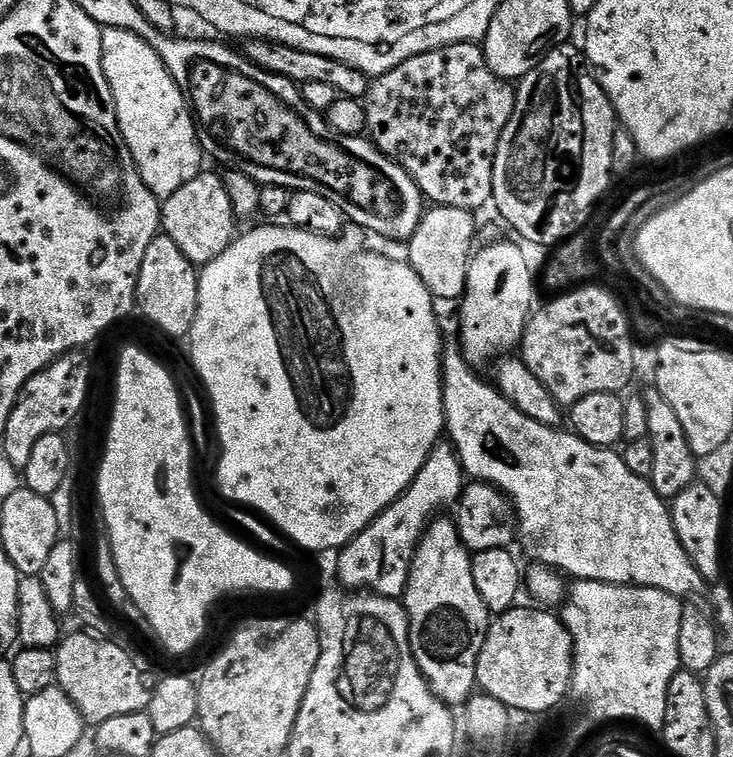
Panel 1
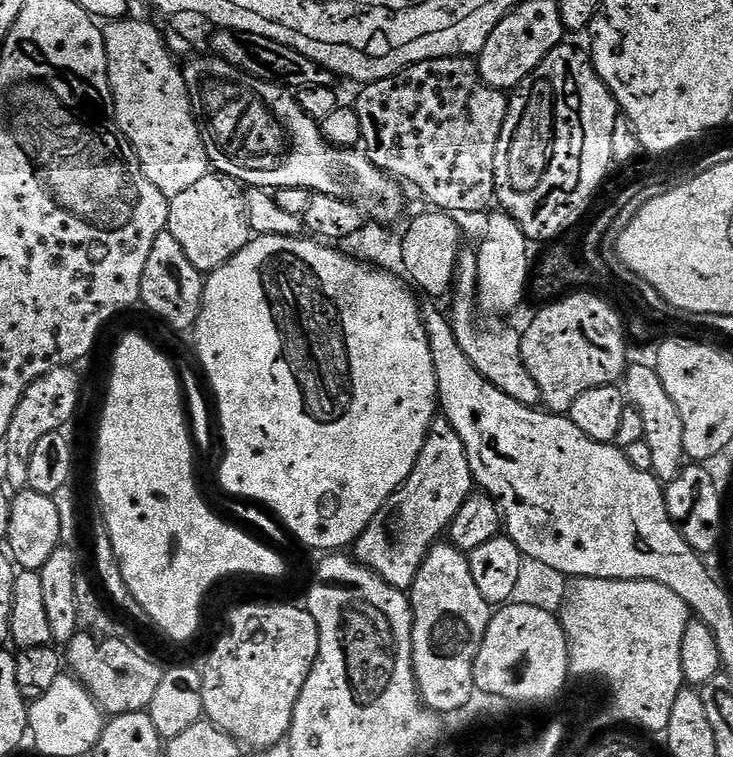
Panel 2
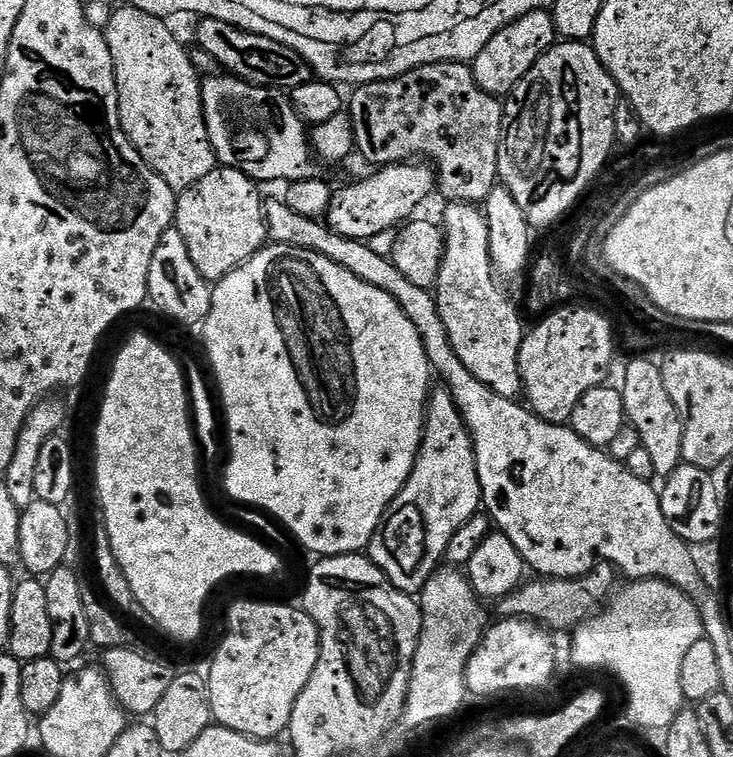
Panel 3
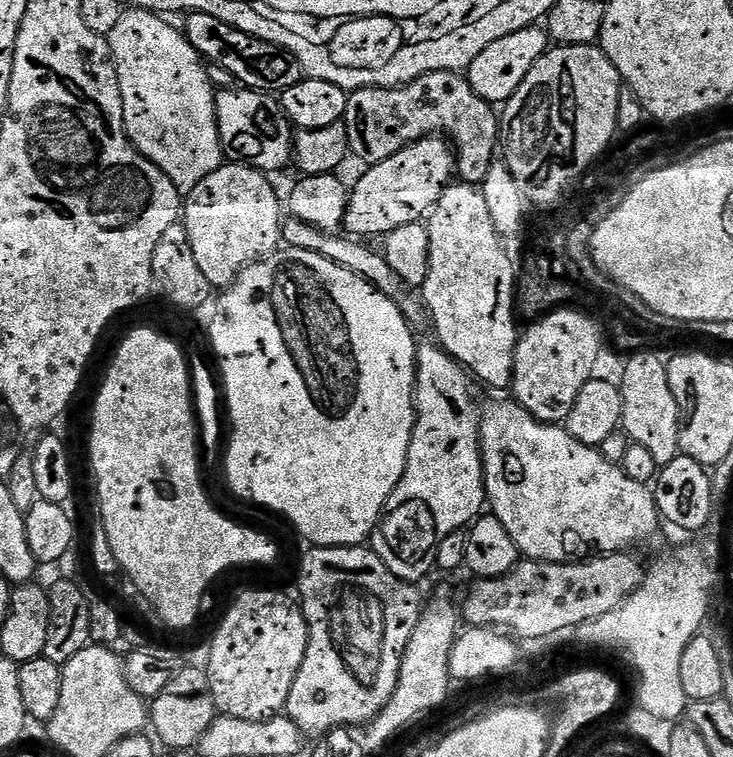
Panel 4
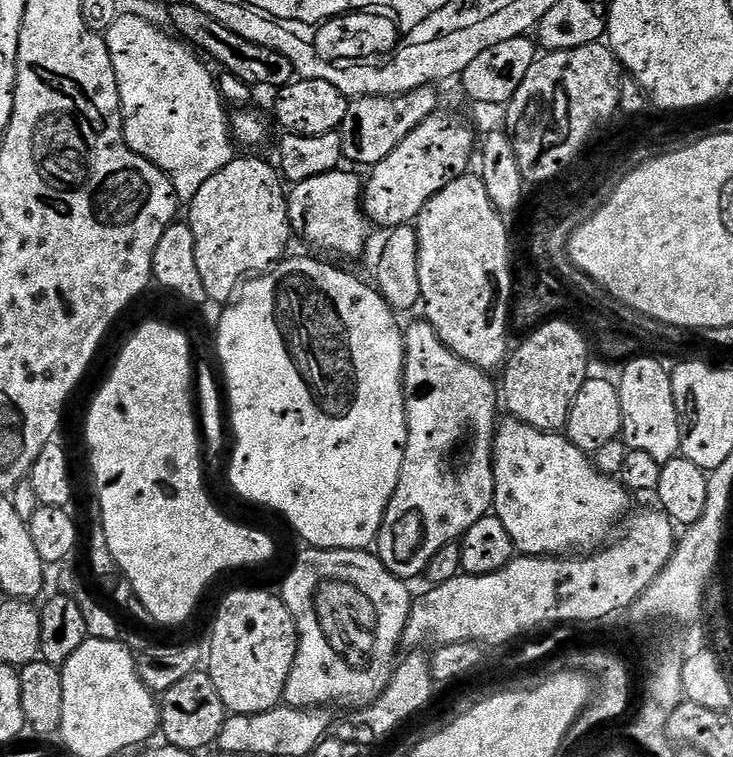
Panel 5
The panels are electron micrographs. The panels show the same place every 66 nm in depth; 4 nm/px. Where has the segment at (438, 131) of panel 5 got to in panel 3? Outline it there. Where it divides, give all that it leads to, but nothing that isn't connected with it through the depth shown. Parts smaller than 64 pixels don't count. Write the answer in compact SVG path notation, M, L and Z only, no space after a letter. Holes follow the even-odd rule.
M424 162L390 164L373 172L376 172L373 176L368 176L365 180L358 181L357 184L348 184L345 188L340 189L337 187L333 191L326 211L326 223L330 230L334 230L334 234L342 234L342 238L354 238L365 242L375 241L375 236L380 236L383 232L388 231L391 233L413 219L417 215L416 207L431 192L434 192L438 184L435 171Z

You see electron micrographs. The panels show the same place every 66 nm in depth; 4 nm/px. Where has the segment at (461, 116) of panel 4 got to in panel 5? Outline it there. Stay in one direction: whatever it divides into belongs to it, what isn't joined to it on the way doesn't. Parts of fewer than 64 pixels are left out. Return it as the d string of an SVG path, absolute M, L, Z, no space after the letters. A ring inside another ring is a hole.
M435 87L418 88L415 92L406 92L403 96L357 96L351 101L346 110L344 123L338 131L342 138L344 160L352 164L371 166L382 162L426 118L437 111Z

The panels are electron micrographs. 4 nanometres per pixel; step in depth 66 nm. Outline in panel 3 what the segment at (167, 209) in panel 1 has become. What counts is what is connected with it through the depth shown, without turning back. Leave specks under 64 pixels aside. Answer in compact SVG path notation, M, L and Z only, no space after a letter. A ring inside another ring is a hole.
M217 166L210 174L206 174L206 178L177 195L174 226L182 234L182 242L186 242L186 250L190 250L190 258L194 266L198 266L198 274L202 274L204 280L221 280L226 273L246 262L258 249L269 243L268 218L264 214L265 197L260 196L256 188L259 188L257 181L251 180L244 172Z

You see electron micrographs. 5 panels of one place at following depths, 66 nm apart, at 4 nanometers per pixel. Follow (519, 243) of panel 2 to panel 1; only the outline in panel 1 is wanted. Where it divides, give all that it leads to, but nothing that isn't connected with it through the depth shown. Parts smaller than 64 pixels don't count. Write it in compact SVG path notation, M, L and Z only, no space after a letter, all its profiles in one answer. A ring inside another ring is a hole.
M497 242L481 247L468 267L466 290L459 301L460 349L473 366L481 366L488 359L503 357L517 347L524 338L524 329L533 311L532 272L521 245Z

